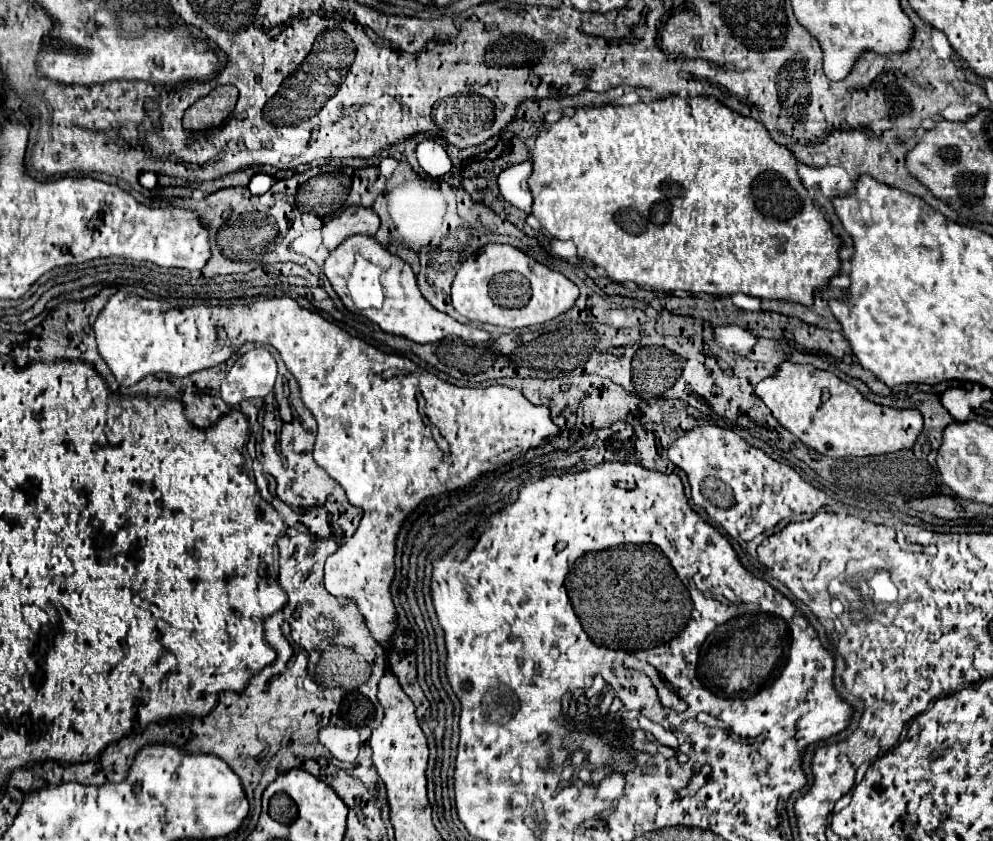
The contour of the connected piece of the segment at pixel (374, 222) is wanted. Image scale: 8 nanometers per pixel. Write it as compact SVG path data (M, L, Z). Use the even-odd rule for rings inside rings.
M349 206L337 218L329 220L323 226L323 246L327 250L335 250L349 236L355 234L375 236L377 230L379 230L379 216L373 212L373 208Z

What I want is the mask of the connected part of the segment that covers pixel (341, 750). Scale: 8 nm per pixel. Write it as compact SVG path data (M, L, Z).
M325 726L319 730L319 742L341 762L353 762L357 758L359 732L353 728L341 730L335 726Z

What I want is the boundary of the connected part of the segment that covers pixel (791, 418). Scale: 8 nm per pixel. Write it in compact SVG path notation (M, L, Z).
M783 362L775 376L765 378L755 386L755 394L783 428L797 436L805 446L831 458L881 456L909 450L923 430L923 416L919 410L897 410L873 404L833 372L823 372L809 364Z

